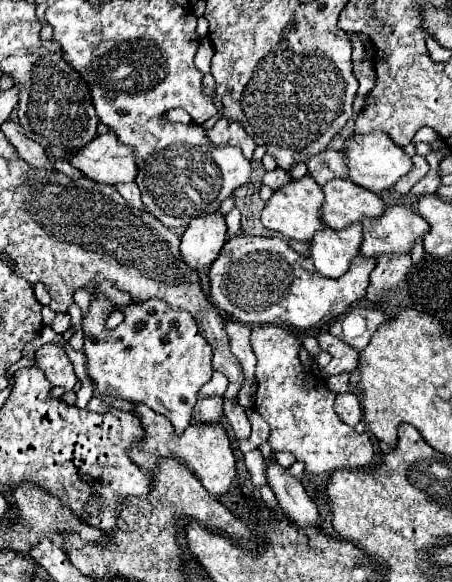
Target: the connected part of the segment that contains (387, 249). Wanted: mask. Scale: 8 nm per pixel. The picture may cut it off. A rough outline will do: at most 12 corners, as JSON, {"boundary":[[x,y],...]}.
{"boundary":[[407,206],[363,220],[365,258],[411,254],[429,224]]}

